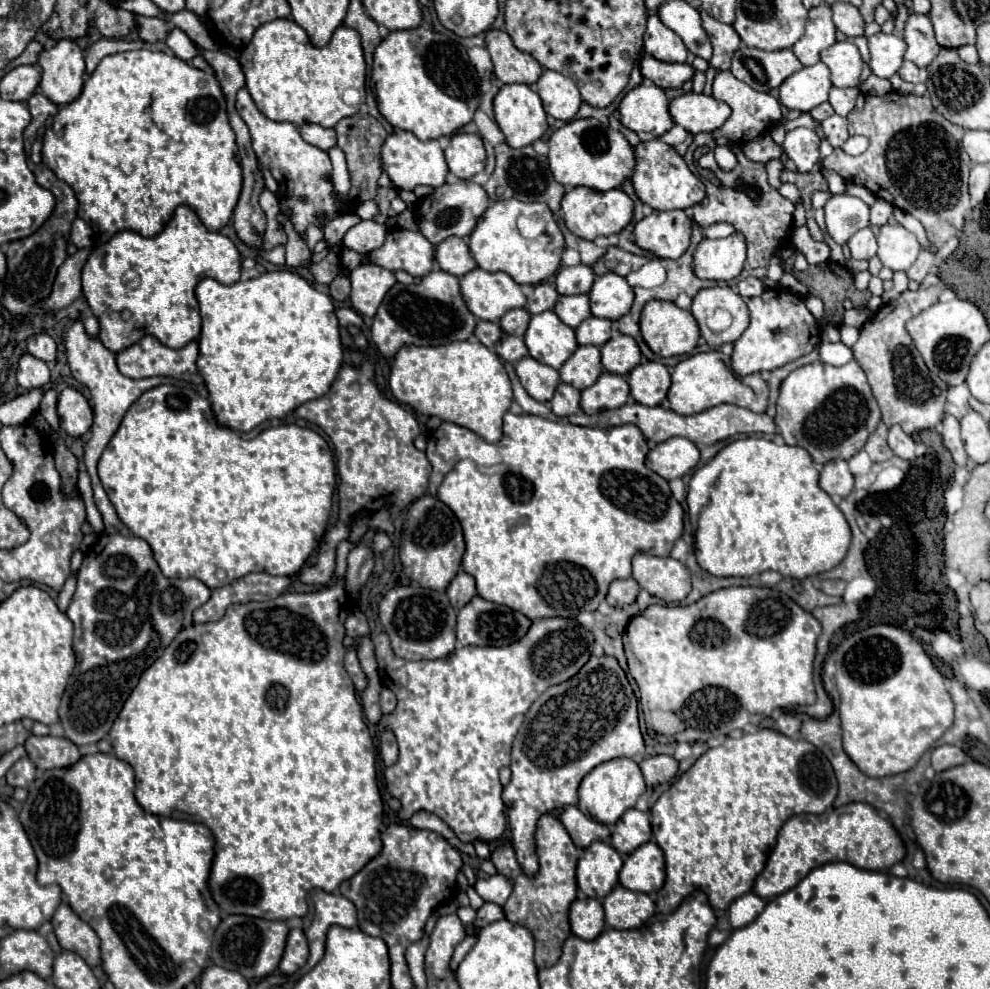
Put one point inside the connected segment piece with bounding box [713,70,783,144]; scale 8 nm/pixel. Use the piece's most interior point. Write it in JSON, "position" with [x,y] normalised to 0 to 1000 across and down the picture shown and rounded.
{"position":[760,114]}

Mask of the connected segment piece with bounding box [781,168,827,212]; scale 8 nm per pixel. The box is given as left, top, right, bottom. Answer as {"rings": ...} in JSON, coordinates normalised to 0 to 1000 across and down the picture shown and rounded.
{"rings":[[[823,170],[817,176],[809,176],[809,174],[799,174],[799,172],[791,172],[789,174],[789,182],[791,184],[799,184],[809,192],[809,202],[815,214],[819,214],[819,196],[823,192],[835,192],[835,184],[829,178],[829,174]]]}

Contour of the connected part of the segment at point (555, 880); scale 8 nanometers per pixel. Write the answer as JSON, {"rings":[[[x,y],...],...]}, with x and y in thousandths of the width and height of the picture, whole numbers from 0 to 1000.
{"rings":[[[548,823],[542,831],[540,839],[540,861],[544,868],[544,882],[540,886],[532,886],[520,866],[518,853],[508,853],[500,857],[496,863],[496,872],[500,874],[504,884],[518,888],[518,904],[510,912],[510,928],[514,932],[526,934],[536,940],[540,948],[540,975],[542,979],[559,977],[567,967],[567,954],[575,946],[575,916],[583,908],[583,892],[581,892],[581,876],[585,870],[585,861],[575,847],[573,839],[559,823]]]}

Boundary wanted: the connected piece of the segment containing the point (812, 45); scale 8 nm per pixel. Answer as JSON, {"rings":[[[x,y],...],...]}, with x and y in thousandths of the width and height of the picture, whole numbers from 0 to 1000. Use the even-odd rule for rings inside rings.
{"rings":[[[829,4],[817,10],[817,20],[813,34],[803,42],[801,55],[811,67],[821,67],[827,63],[827,53],[843,44],[843,24],[839,20],[839,8]]]}

